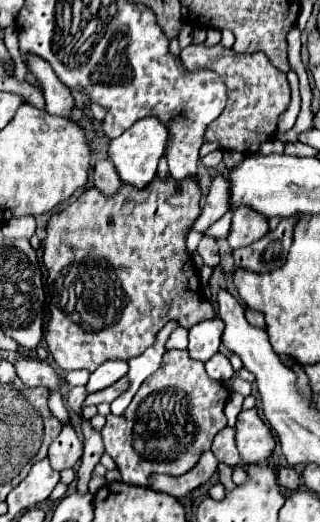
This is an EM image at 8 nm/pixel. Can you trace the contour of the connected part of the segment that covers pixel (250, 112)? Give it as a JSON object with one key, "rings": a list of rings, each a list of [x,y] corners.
{"rings":[[[191,44],[181,50],[181,62],[189,72],[209,68],[217,72],[227,86],[227,106],[221,116],[205,130],[205,142],[217,142],[221,150],[235,150],[239,154],[255,154],[267,140],[275,140],[277,120],[289,106],[287,74],[277,70],[263,52],[235,54],[221,44],[205,46]]]}

